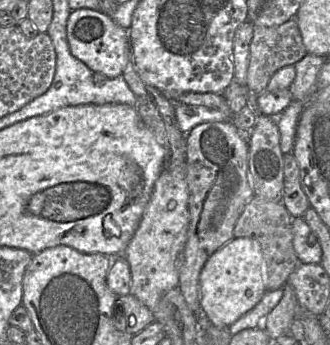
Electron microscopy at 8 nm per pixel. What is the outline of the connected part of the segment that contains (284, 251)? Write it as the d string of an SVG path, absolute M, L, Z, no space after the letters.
M254 195L248 202L234 228L235 238L252 238L259 242L264 259L267 291L282 289L300 261L293 246L292 219L283 203Z

